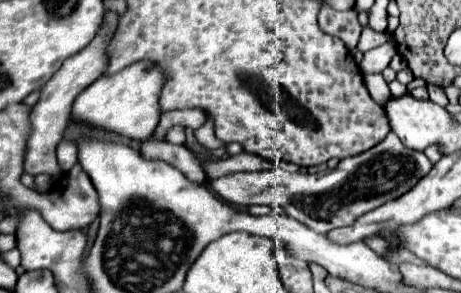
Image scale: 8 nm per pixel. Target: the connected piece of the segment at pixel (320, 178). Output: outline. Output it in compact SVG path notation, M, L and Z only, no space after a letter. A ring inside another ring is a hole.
M392 132L378 146L354 156L344 158L334 170L322 174L290 174L280 168L264 172L238 172L210 182L210 188L224 200L238 206L268 204L284 208L288 216L306 224L308 228L328 234L332 228L350 226L362 214L400 198L416 186L432 170L432 162L424 152L406 148Z

